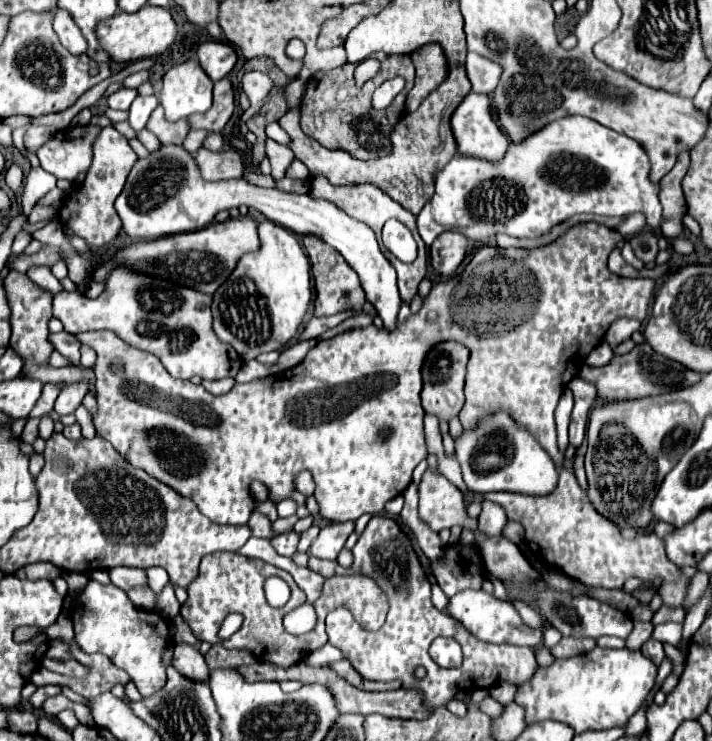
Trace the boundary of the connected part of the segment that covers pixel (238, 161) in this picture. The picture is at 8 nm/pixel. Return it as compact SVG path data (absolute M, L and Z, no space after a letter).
M198 151L198 169L202 179L206 181L226 181L226 179L240 179L244 173L242 157L236 151Z

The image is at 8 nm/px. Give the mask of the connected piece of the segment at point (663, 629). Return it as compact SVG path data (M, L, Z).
M662 623L662 625L654 625L652 637L662 641L662 643L670 643L678 649L684 649L686 653L686 641L682 641L682 625L678 623Z

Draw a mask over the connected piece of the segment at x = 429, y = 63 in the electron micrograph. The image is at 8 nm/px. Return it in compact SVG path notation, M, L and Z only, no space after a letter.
M424 45L410 57L416 67L416 83L407 95L406 111L416 109L420 101L428 97L434 89L438 89L448 75L448 63L438 45Z

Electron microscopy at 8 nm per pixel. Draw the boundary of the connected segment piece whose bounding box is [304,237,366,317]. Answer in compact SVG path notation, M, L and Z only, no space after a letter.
M304 237L304 247L308 253L314 283L316 283L314 315L328 317L328 315L336 315L336 313L348 311L348 309L362 309L362 305L366 303L362 285L360 285L354 269L350 269L350 265L346 265L346 261L342 261L342 255L336 249L330 249L330 245L326 245L324 241L320 241L316 237Z

